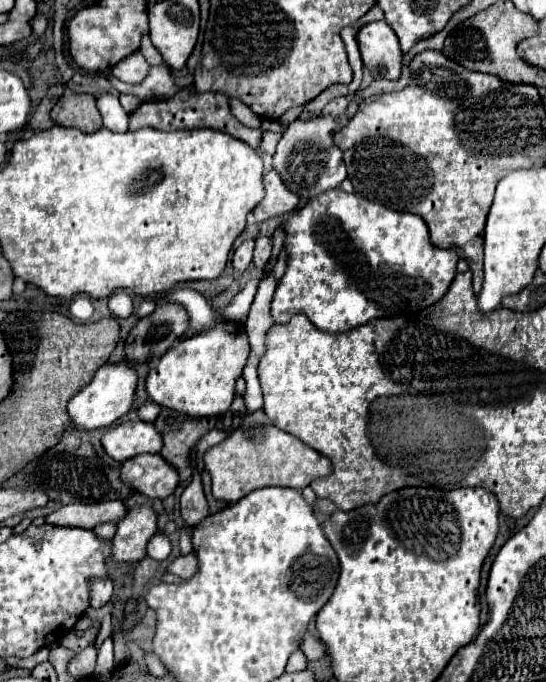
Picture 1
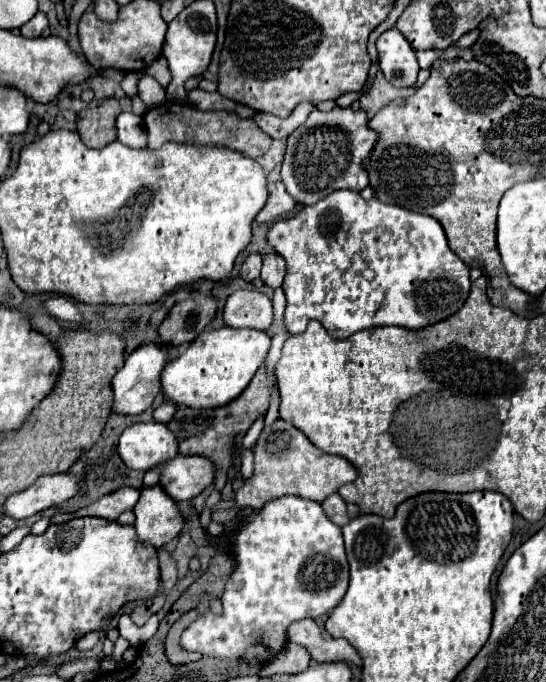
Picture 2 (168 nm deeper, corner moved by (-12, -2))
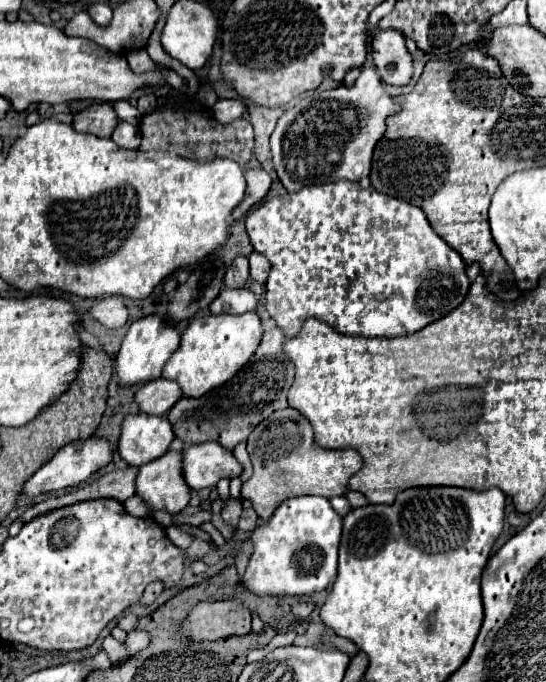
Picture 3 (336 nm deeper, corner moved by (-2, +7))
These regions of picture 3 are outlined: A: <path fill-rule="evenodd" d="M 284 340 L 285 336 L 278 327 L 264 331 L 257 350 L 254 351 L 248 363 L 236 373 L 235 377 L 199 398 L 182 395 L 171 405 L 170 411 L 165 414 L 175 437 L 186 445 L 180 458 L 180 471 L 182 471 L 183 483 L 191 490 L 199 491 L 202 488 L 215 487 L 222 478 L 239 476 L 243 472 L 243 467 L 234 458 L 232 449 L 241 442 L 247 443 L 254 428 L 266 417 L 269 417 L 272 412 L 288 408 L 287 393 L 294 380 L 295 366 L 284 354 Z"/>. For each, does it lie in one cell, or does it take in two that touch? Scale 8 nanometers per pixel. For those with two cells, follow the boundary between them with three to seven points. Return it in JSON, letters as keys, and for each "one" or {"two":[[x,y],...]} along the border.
{"A":{"two":[[186,445],[215,440],[223,447],[231,450]]}}

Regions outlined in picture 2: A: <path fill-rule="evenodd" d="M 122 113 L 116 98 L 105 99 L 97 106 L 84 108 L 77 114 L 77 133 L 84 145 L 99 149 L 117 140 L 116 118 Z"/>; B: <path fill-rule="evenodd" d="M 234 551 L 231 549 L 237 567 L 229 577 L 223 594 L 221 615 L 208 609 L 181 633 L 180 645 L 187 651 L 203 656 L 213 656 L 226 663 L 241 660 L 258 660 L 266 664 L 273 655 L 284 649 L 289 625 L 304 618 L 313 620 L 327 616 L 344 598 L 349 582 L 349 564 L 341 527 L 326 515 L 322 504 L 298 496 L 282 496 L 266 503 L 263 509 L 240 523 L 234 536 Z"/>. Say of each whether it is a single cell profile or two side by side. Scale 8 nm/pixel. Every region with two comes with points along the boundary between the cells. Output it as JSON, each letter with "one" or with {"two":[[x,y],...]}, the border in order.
{"A":"one","B":"one"}

